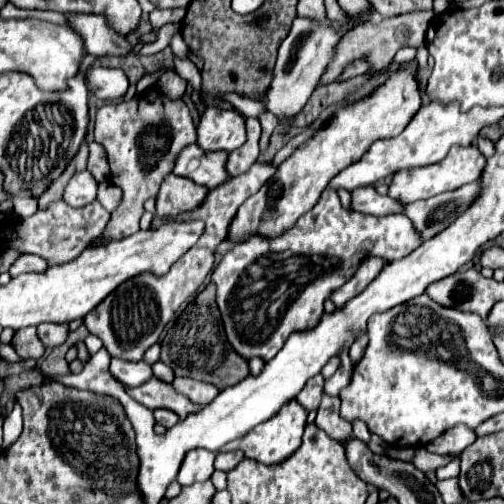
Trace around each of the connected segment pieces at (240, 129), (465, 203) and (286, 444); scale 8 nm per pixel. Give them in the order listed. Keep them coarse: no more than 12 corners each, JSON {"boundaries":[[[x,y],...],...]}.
{"boundaries":[[[207,107],[197,125],[203,151],[231,153],[245,143],[235,109]],[[479,181],[405,205],[427,241],[471,205]],[[293,399],[219,452],[279,465],[299,449],[307,411]]]}

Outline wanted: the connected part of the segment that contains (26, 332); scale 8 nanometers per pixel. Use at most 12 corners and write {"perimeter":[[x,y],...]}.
{"perimeter":[[35,327],[19,329],[15,351],[27,359],[41,359],[45,347]]}

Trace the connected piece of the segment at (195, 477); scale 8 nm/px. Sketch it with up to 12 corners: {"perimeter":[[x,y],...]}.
{"perimeter":[[189,451],[179,469],[181,487],[213,475],[215,453]]}

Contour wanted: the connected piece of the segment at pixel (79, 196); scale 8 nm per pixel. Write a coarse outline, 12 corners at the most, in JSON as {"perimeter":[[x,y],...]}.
{"perimeter":[[89,171],[75,173],[63,201],[83,207],[95,201],[97,181]]}

